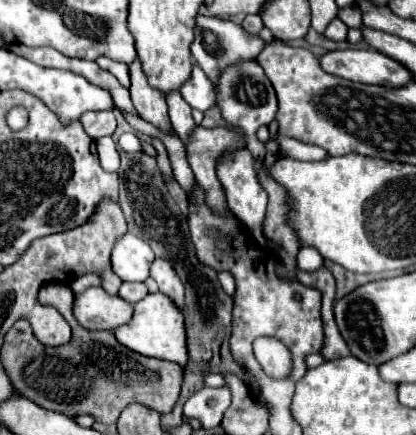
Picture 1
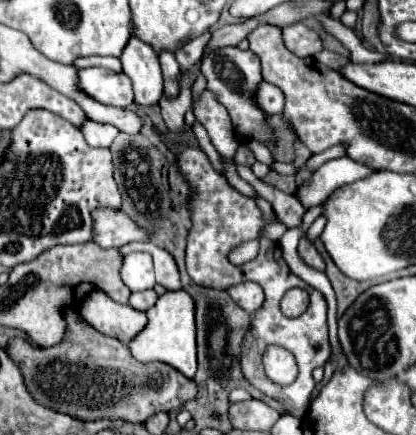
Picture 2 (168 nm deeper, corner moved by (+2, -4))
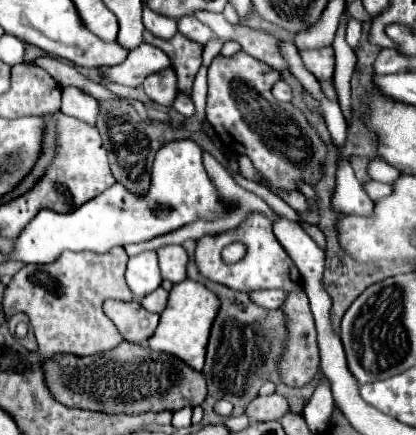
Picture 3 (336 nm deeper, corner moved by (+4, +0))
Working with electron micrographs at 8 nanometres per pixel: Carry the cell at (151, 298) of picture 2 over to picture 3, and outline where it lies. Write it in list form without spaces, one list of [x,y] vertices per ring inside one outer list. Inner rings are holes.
[[[157,288],[155,292],[141,298],[141,306],[149,312],[161,312],[165,308],[165,304],[167,304],[167,290],[163,290],[163,288]]]

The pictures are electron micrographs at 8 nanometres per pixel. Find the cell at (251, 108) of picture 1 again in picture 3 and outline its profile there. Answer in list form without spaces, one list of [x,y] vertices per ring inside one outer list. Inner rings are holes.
[[[277,80],[273,84],[273,96],[279,100],[279,102],[289,102],[291,100],[291,88],[285,84],[285,80]]]

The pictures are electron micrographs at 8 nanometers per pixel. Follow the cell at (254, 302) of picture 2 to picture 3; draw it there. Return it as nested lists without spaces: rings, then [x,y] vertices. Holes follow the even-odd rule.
[[[253,290],[249,292],[249,298],[265,310],[275,310],[283,304],[285,292],[283,290]]]

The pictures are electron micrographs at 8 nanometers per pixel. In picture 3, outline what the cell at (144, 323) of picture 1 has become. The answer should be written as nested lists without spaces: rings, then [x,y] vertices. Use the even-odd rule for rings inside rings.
[[[183,280],[171,288],[157,330],[145,344],[155,352],[173,354],[185,364],[189,364],[191,368],[201,370],[205,360],[205,348],[207,348],[207,332],[211,330],[211,318],[215,318],[217,308],[219,308],[219,298],[211,290],[207,290],[201,282]]]

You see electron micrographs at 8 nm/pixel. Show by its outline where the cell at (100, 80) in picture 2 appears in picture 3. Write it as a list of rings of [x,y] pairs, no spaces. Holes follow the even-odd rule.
[[[143,44],[135,52],[129,52],[125,62],[117,66],[101,66],[99,76],[101,76],[101,82],[107,86],[119,84],[119,86],[137,88],[143,84],[145,76],[169,66],[171,66],[171,60],[161,48],[153,44]]]

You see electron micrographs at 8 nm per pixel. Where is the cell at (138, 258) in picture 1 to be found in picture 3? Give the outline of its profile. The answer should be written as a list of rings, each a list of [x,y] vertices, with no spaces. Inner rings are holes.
[[[141,252],[137,256],[131,256],[127,262],[125,272],[127,284],[135,298],[139,300],[147,292],[153,292],[161,284],[161,274],[157,266],[157,254],[155,252]]]

